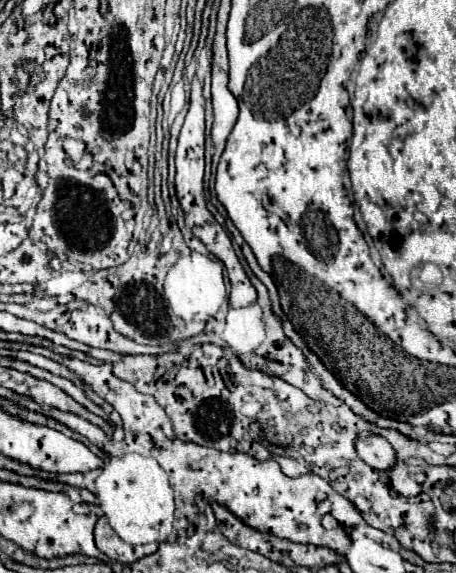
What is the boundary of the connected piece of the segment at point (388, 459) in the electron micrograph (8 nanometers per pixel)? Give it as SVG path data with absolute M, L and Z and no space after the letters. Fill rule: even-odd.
M369 435L357 439L357 453L359 457L377 471L389 471L397 463L397 455L387 439L379 435Z

